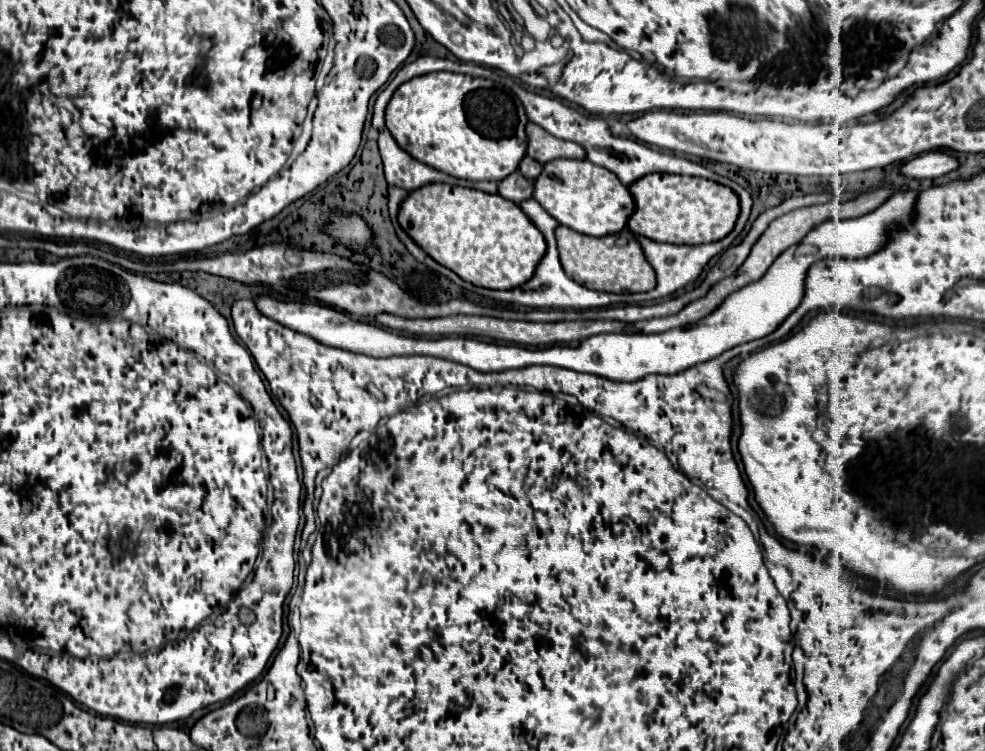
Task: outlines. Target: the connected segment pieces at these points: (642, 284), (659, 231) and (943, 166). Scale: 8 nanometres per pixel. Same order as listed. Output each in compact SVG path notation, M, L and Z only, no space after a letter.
M558 226L554 234L558 242L562 268L574 282L590 290L602 290L602 292L614 292L614 294L648 292L656 286L656 274L648 264L634 234L628 228L624 228L618 234L608 234L602 238L584 236L566 226Z
M648 174L630 184L630 192L634 196L636 210L628 220L628 228L634 234L646 236L656 242L670 244L716 242L732 232L740 212L738 196L728 186L694 176Z
M928 152L928 154L922 154L922 156L916 156L912 158L908 164L904 164L900 168L900 172L904 176L910 176L910 178L938 178L938 176L944 176L952 170L958 168L958 160L944 154L944 152Z

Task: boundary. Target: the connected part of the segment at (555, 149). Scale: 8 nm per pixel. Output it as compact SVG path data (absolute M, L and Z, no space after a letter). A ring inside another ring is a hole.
M528 122L526 124L526 136L528 136L528 150L526 154L542 164L556 160L556 158L586 158L586 152L576 142L560 140L548 134L544 128Z

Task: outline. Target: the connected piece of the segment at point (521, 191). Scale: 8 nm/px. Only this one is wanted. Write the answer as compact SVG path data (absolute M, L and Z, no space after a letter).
M514 172L512 176L506 176L502 182L498 182L498 194L510 202L520 204L522 200L532 198L532 180L526 180L520 172Z

